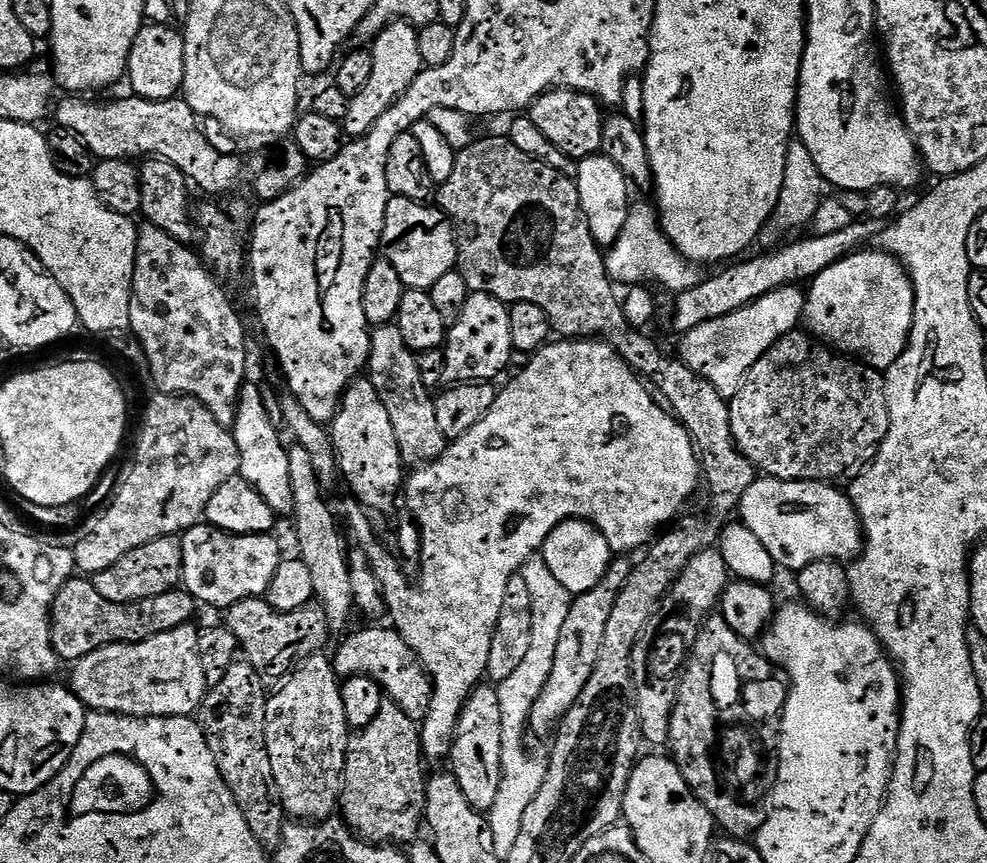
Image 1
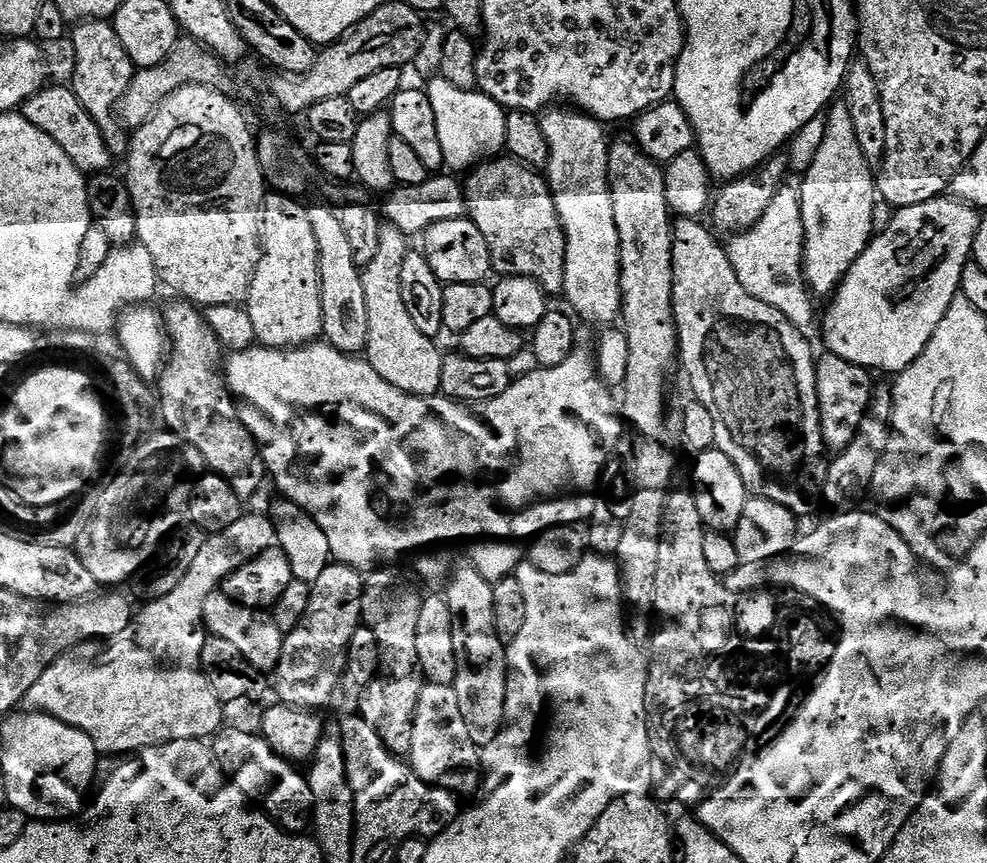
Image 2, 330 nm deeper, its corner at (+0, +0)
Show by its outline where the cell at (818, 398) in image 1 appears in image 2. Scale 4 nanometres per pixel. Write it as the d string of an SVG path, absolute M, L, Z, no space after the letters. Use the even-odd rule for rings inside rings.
M831 354L821 355L816 362L816 393L820 403L820 426L825 445L833 453L841 452L856 436L856 431L874 391L873 373L867 368L846 362Z

